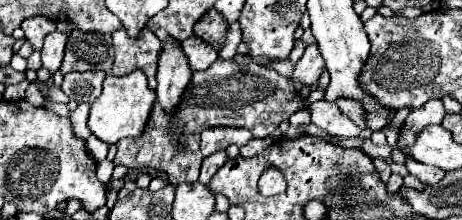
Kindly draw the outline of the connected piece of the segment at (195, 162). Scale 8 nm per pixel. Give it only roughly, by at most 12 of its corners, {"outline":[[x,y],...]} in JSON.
{"outline":[[218,58],[114,164],[196,182],[202,130],[266,138],[304,108],[288,78]]}

